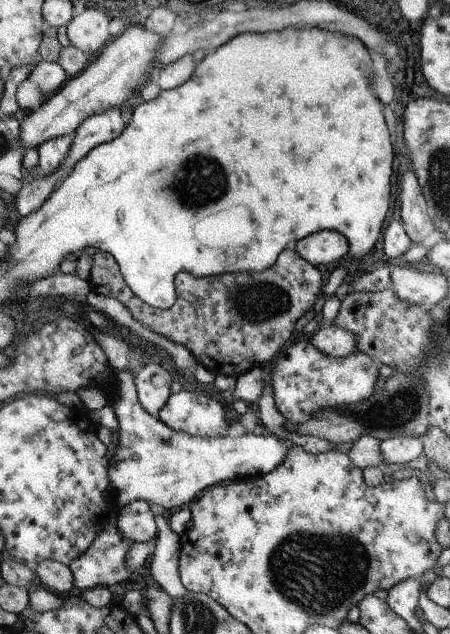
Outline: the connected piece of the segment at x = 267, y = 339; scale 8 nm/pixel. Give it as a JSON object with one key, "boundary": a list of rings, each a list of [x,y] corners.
{"boundary":[[[285,248],[276,262],[263,271],[240,271],[195,277],[189,272],[176,275],[178,299],[169,310],[160,310],[141,301],[124,280],[117,260],[97,250],[89,282],[105,295],[118,299],[132,316],[151,331],[184,345],[199,364],[215,375],[228,373],[238,377],[253,363],[271,361],[291,339],[295,323],[313,307],[323,279],[319,269],[300,256],[294,248]]]}

